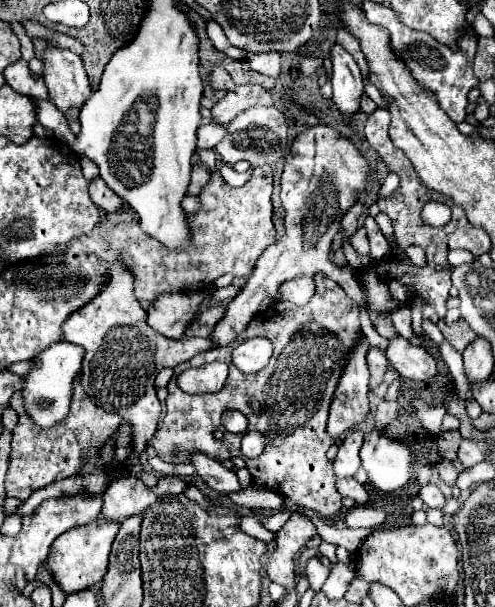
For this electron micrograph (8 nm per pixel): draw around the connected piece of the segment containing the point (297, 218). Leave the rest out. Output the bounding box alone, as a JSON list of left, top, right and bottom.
[211,124,371,346]

